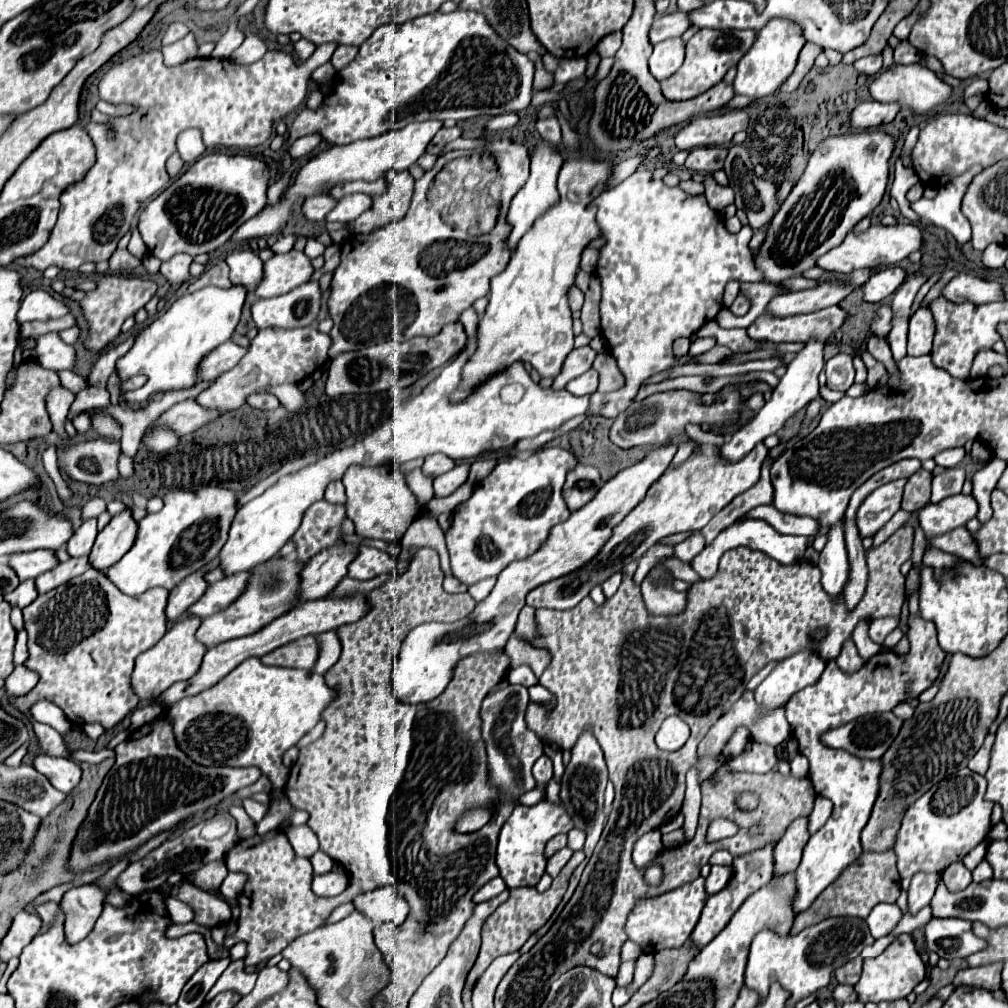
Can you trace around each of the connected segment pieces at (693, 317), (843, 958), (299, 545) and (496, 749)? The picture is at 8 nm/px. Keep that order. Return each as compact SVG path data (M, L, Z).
M638 170L618 186L602 192L594 200L594 206L598 208L596 220L600 224L602 238L606 238L596 268L602 280L600 334L608 340L608 352L616 358L626 382L624 388L612 394L599 394L596 391L598 372L590 368L582 376L570 380L566 384L566 390L576 396L595 392L590 396L590 410L586 416L616 418L634 402L638 388L646 378L679 364L673 355L674 340L680 336L690 336L702 324L714 320L714 316L722 308L722 294L728 280L734 278L740 282L764 282L764 276L760 276L760 270L756 270L752 252L748 248L748 242L752 238L750 226L741 228L738 234L730 234L724 228L722 216L708 206L704 196L690 198L684 190L670 188L662 180L656 180L648 170Z
M826 918L794 936L778 936L764 928L754 936L750 946L746 986L756 990L760 998L766 998L770 984L780 982L784 990L792 992L788 1006L794 1006L798 1000L828 986L832 972L856 958L872 942L874 938L862 918Z
M320 500L304 512L298 532L292 536L296 542L296 552L300 562L308 562L322 548L340 542L340 524L346 518L344 506L328 504Z
M506 686L486 696L482 702L482 738L488 750L488 770L492 784L518 800L522 794L530 792L536 786L532 776L534 762L544 754L542 740L528 728L526 724L526 708L528 708L528 690L524 686Z

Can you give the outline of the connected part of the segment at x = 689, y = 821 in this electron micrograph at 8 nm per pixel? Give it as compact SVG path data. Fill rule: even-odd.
M690 774L690 784L686 784L686 798L684 798L684 806L682 812L686 816L684 822L684 836L686 840L692 840L694 832L696 832L696 824L698 824L698 810L700 810L700 786L696 784L696 774Z

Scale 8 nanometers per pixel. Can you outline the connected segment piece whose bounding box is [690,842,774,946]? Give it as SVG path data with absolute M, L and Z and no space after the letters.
M774 842L772 844L766 844L764 848L760 850L754 850L750 854L744 854L744 856L736 856L734 862L732 862L732 878L730 882L726 884L726 888L722 888L720 892L716 892L714 896L710 896L706 900L706 906L702 910L702 916L690 936L690 940L696 944L696 946L706 946L712 942L714 936L718 936L724 926L728 924L728 920L734 916L734 912L742 906L742 902L754 894L756 890L760 890L762 886L766 886L772 876L774 876L774 856L772 856L772 850L774 850Z

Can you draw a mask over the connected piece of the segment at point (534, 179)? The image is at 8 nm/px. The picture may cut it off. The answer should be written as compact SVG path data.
M538 142L530 154L530 176L526 180L526 184L518 190L518 194L514 196L510 210L508 210L508 224L512 226L512 232L508 236L508 248L516 248L516 244L520 242L520 238L526 234L526 230L532 228L534 220L538 216L542 216L546 210L550 210L556 202L558 202L558 190L556 190L556 176L560 172L560 166L564 162L562 152L552 146L550 142Z

